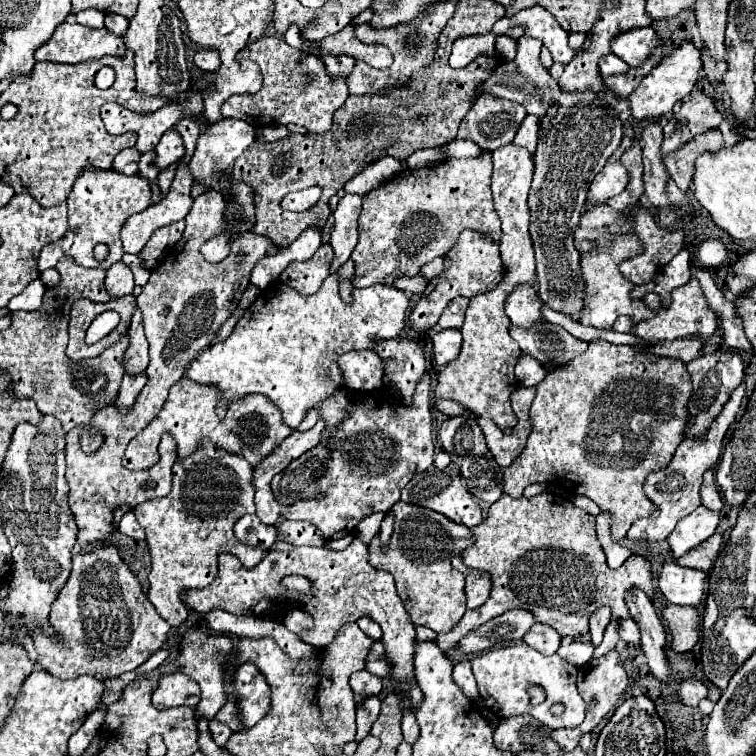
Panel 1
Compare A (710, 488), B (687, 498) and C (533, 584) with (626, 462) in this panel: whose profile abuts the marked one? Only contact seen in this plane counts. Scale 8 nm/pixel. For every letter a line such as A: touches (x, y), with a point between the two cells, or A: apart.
A: apart
B: touches (655, 472)
C: touches (512, 496)

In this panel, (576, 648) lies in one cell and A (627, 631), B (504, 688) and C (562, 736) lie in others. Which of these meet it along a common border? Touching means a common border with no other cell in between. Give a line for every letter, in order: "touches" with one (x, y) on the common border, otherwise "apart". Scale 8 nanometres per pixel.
A: apart
B: touches (566, 660)
C: touches (585, 664)

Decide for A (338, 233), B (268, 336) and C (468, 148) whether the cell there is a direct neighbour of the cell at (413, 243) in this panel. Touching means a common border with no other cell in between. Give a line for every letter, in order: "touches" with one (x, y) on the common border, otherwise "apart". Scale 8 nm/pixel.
A: touches (357, 228)
B: touches (373, 284)
C: touches (468, 157)

